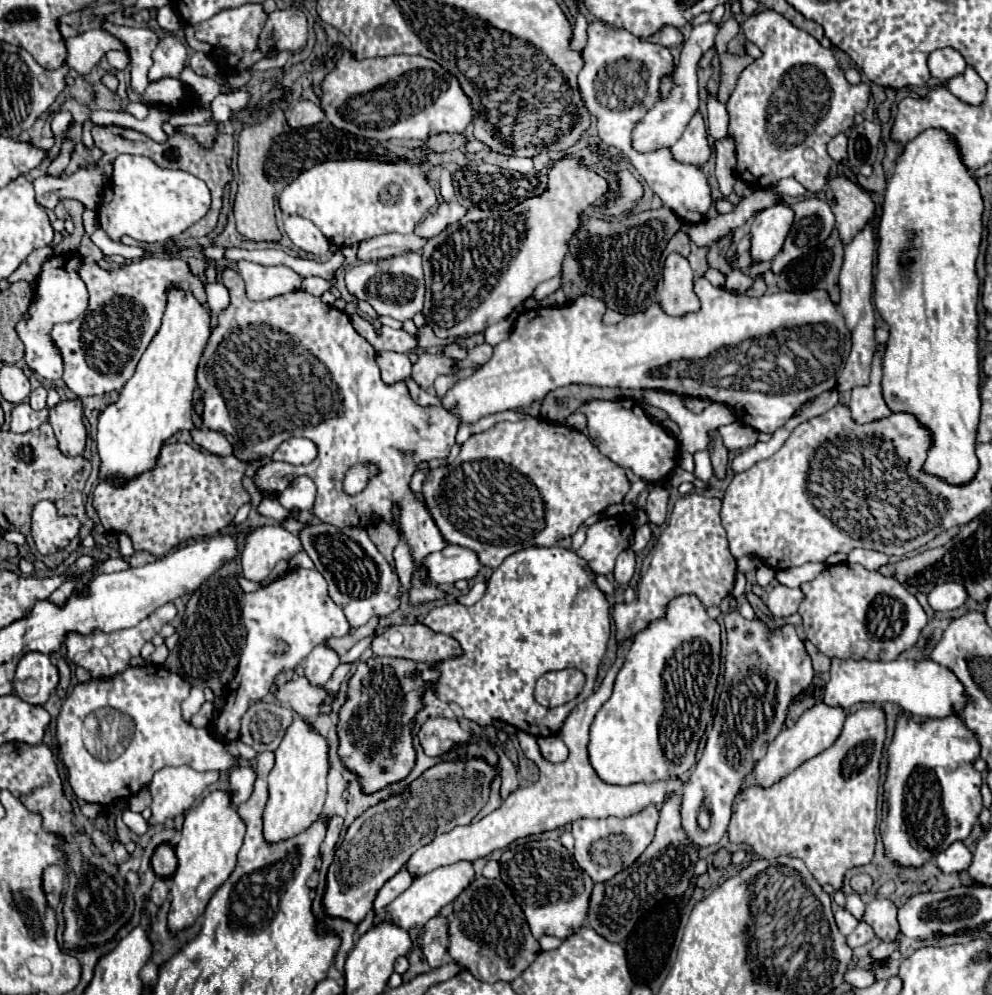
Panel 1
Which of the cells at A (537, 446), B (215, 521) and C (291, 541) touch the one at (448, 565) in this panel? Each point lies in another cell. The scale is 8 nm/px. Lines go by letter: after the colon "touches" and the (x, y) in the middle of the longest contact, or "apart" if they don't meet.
A: touches (469, 549)
B: apart
C: apart

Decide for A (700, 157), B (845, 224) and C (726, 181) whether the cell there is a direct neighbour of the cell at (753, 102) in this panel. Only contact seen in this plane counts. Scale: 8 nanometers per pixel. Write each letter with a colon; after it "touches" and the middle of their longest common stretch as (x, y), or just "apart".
A: apart
B: touches (827, 183)
C: touches (735, 154)

